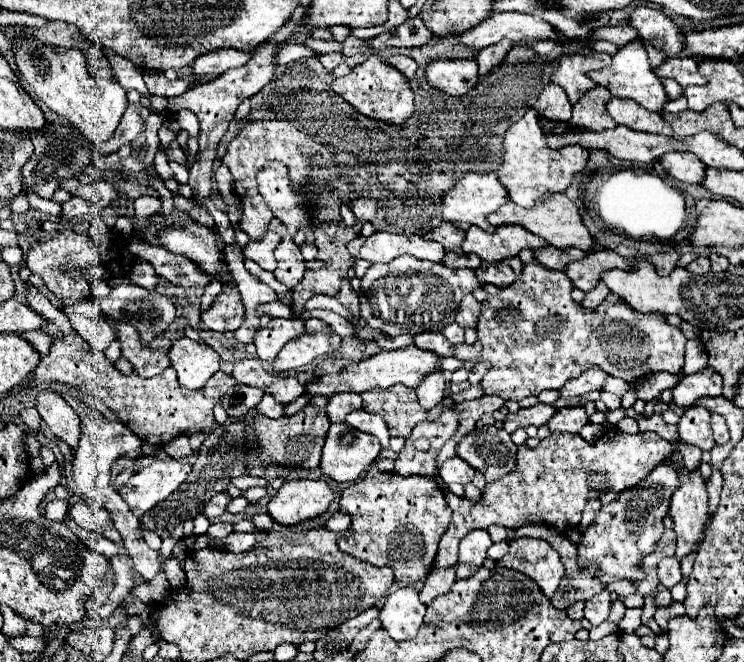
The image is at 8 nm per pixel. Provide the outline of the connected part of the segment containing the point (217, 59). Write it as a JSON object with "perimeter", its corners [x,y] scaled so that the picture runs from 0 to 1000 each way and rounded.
{"perimeter":[[[312,73],[280,79],[258,97],[258,112],[263,118],[263,121],[258,121],[258,130],[277,127],[277,124],[293,118],[296,112],[301,112],[306,103],[323,103],[333,88],[336,88],[336,79],[323,79],[323,76],[312,76]]]}

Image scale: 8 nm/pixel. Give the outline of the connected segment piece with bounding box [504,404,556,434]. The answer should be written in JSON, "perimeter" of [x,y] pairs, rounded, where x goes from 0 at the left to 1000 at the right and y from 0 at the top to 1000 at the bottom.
{"perimeter":[[[720,610],[715,616],[702,616],[694,625],[683,625],[677,647],[683,656],[688,656],[696,647],[707,647],[707,644],[731,644],[742,628],[747,625],[747,616],[739,610]]]}

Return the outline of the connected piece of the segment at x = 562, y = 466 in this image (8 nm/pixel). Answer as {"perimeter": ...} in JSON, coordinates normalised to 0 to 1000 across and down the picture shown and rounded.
{"perimeter":[[[820,644],[812,659],[793,671],[777,656],[747,659],[747,653],[728,665],[720,677],[696,677],[694,713],[653,734],[648,758],[616,752],[599,743],[602,764],[608,767],[608,789],[591,816],[583,858],[602,858],[616,849],[616,822],[634,801],[653,801],[661,792],[677,798],[699,798],[704,792],[734,792],[750,804],[774,798],[793,752],[804,752],[809,743],[836,743],[866,725],[887,698],[903,686],[903,671],[879,653],[836,656]]]}

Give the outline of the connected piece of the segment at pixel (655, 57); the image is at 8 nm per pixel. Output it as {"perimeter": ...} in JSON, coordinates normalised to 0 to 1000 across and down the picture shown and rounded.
{"perimeter":[[[864,62],[864,66],[868,73],[871,88],[878,104],[886,101],[899,88],[899,85],[892,79],[882,76],[875,65]]]}

